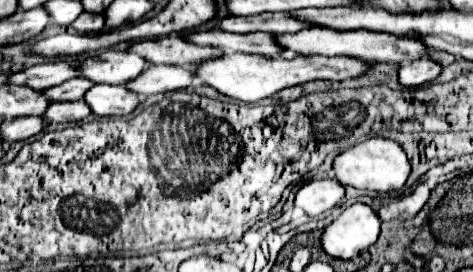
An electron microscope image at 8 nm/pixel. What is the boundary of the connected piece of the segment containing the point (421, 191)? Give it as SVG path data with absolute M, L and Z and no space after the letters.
M426 182L418 184L416 190L400 200L394 200L390 204L384 204L380 210L378 210L378 216L380 220L396 220L396 218L414 218L422 206L426 204L430 196L430 188Z

